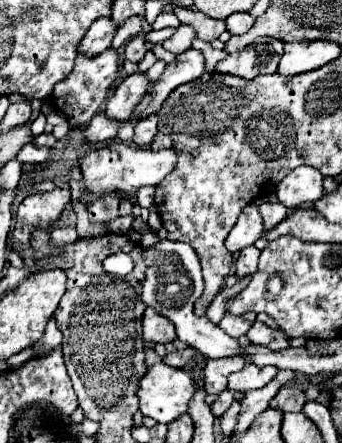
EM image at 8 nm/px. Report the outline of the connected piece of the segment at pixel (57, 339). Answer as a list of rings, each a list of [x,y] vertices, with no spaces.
[[[51,319],[47,323],[47,329],[45,329],[43,337],[33,345],[33,351],[35,351],[35,355],[47,355],[49,351],[53,351],[59,345],[61,345],[61,331],[57,329],[55,321]]]

